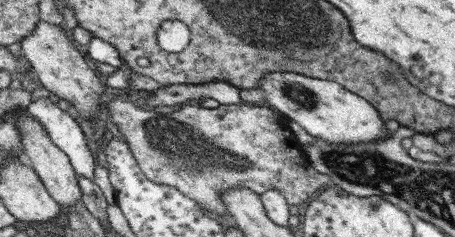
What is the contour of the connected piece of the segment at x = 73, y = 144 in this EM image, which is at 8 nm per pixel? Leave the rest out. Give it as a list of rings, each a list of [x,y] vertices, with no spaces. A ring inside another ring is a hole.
[[[47,97],[29,102],[25,110],[43,125],[55,147],[68,157],[73,171],[93,181],[93,168],[96,166],[94,150],[83,138],[83,133],[73,118]]]

